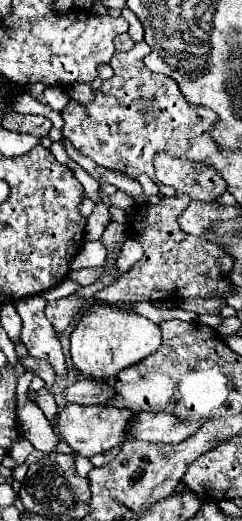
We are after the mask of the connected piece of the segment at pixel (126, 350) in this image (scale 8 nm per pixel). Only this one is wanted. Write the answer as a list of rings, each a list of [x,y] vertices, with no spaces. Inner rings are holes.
[[[95,301],[79,319],[71,333],[71,359],[79,373],[93,379],[113,377],[121,369],[155,353],[161,345],[159,325],[133,311],[119,311],[119,307]]]

